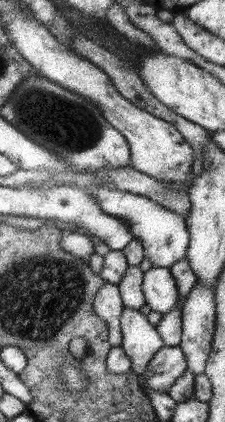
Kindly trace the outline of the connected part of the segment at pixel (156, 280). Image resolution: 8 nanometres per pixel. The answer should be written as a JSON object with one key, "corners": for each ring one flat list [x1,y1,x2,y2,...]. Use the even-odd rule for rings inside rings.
{"corners":[[150,267,142,273,144,302,150,311,161,315,172,310,178,301,178,290,174,278,166,268]]}

